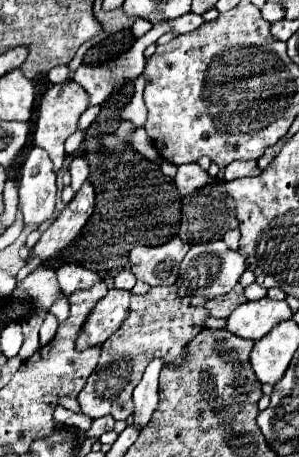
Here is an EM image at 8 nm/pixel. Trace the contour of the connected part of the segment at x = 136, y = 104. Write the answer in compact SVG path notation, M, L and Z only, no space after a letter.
M143 77L134 85L134 93L130 102L120 112L120 119L133 122L135 127L143 127L147 120L147 109L143 100L145 81Z

